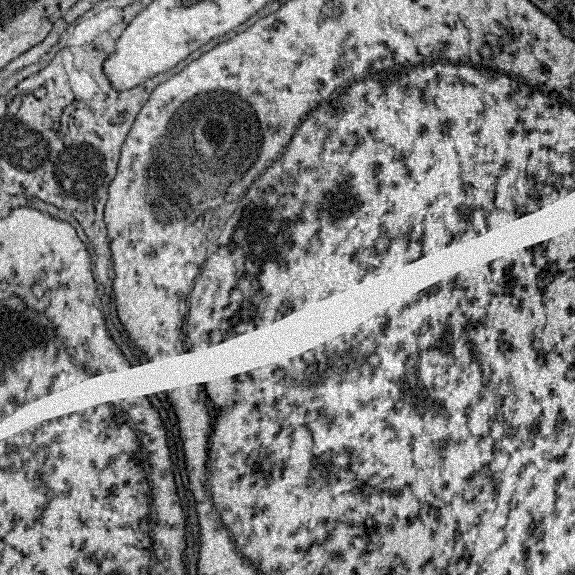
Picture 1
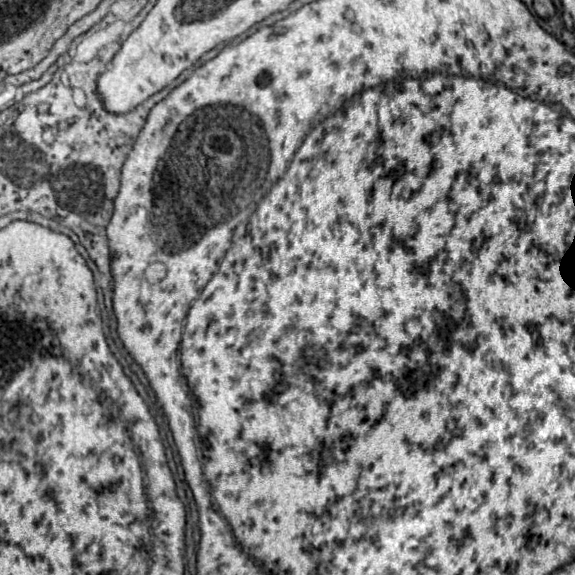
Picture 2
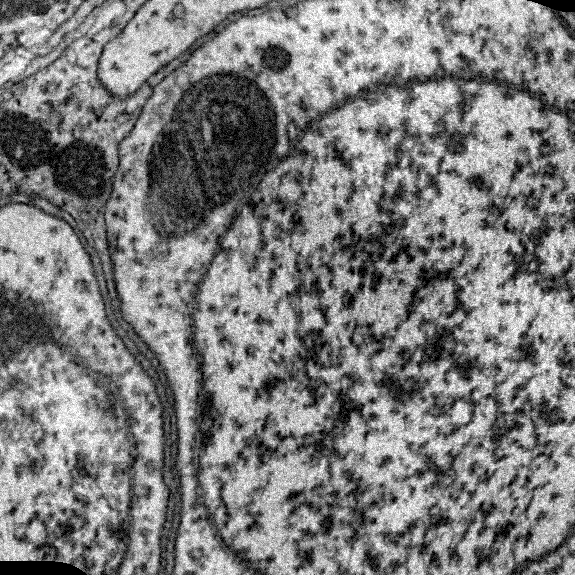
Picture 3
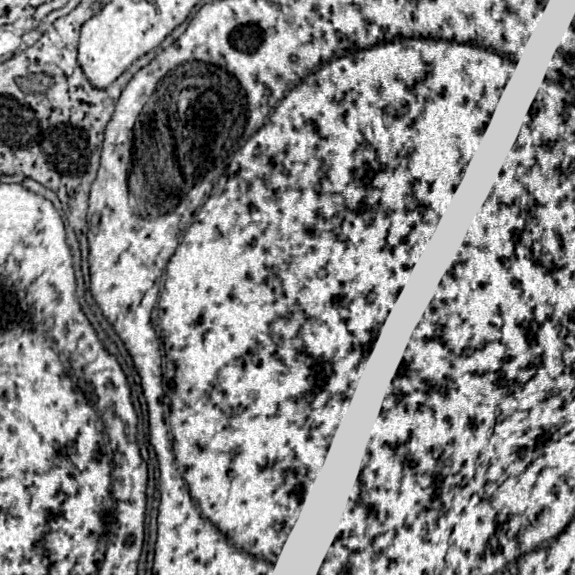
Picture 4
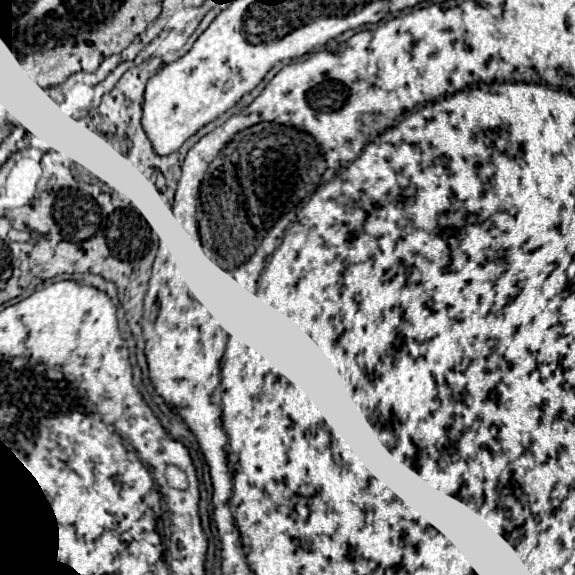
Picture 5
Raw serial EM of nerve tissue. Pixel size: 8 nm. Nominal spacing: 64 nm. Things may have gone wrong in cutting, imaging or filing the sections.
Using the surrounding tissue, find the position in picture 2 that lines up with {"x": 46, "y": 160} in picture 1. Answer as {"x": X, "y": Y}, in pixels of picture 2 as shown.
{"x": 44, "y": 173}

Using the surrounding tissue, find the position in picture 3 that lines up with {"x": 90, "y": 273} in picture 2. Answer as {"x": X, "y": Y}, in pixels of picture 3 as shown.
{"x": 88, "y": 255}

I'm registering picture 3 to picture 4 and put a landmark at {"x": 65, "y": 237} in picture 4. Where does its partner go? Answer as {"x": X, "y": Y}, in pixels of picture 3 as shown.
{"x": 85, "y": 260}

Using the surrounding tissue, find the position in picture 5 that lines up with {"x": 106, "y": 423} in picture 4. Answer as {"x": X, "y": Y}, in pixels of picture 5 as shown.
{"x": 168, "y": 495}

